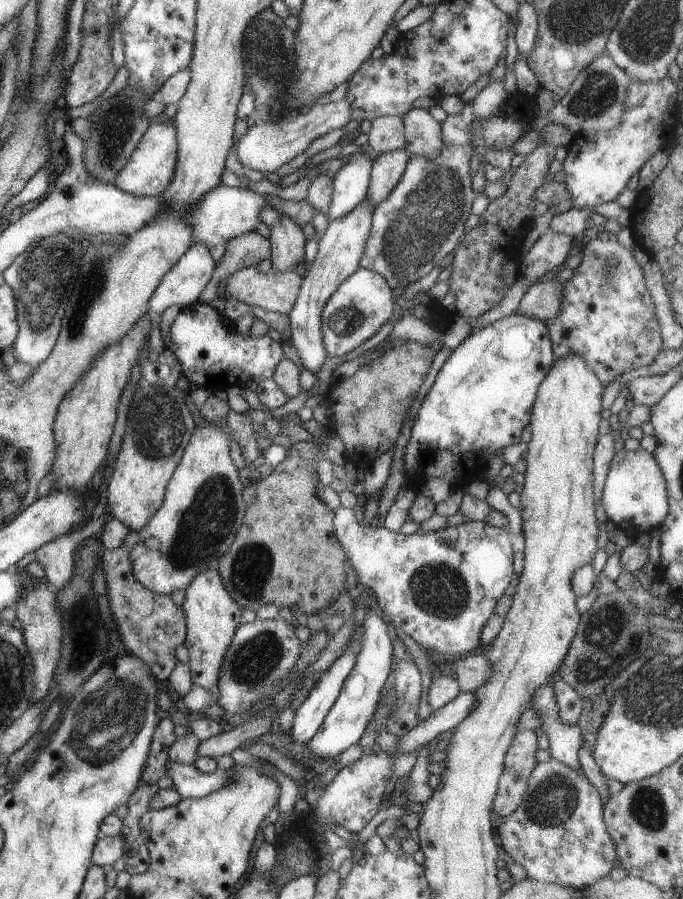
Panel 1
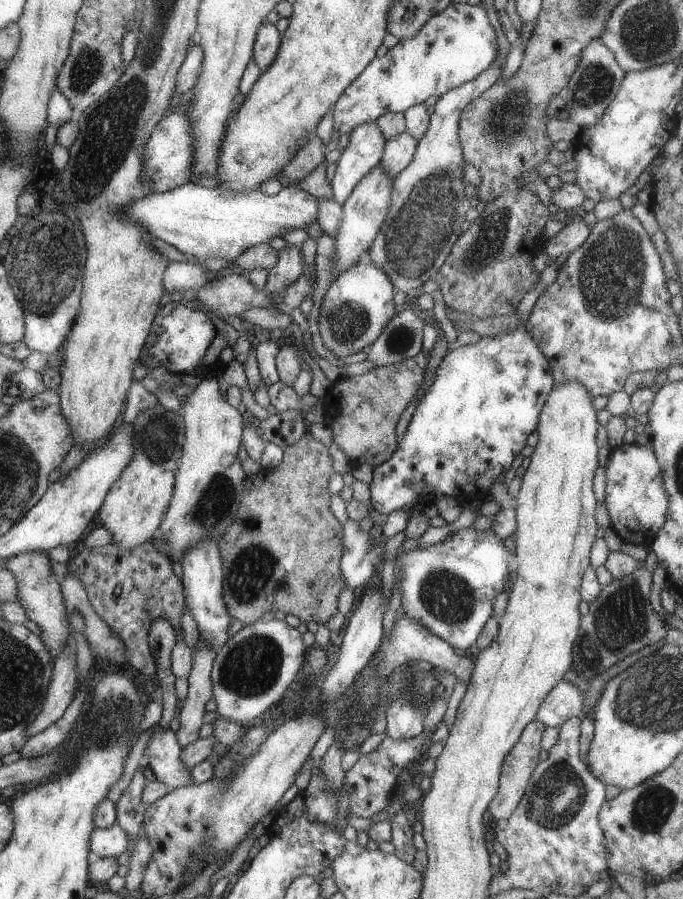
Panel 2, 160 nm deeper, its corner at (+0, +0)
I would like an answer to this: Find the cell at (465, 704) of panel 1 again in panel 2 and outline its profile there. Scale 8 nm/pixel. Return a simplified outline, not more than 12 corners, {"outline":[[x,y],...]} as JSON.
{"outline":[[429,730],[385,736],[344,772],[353,816],[369,818],[419,757]]}

